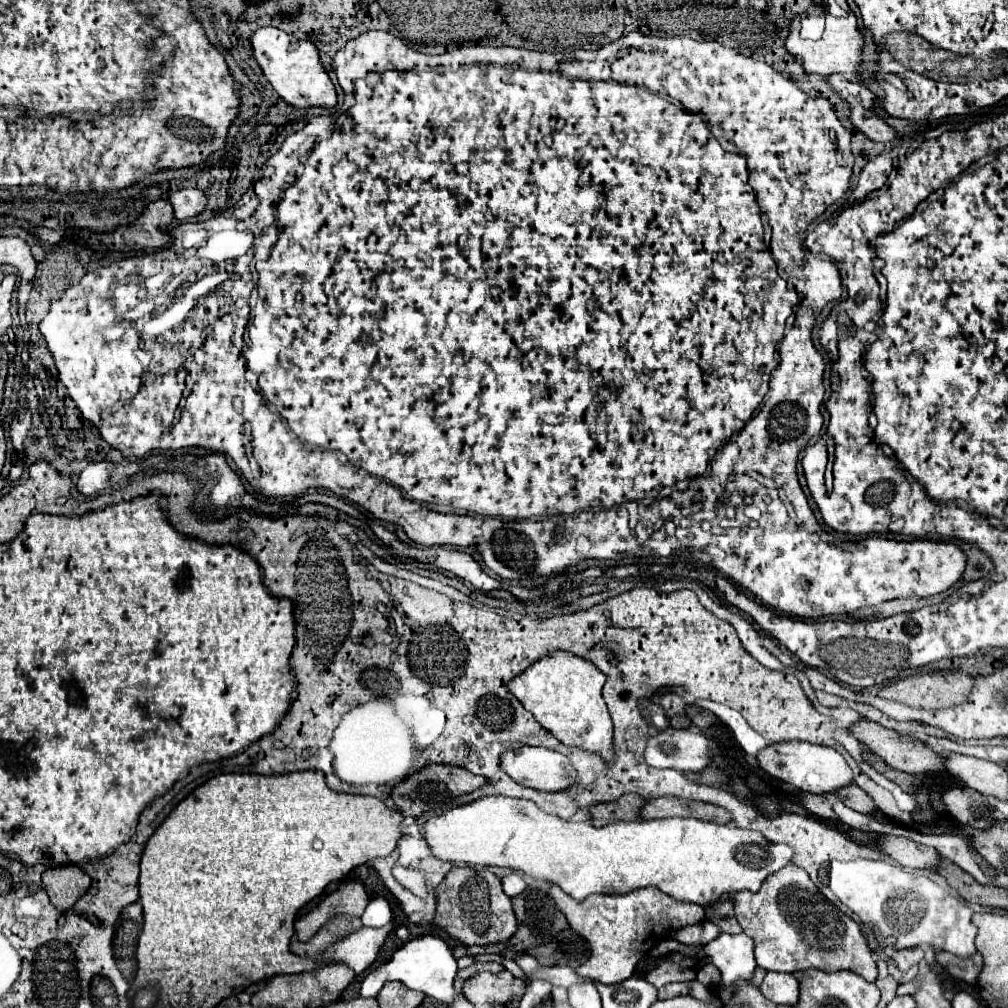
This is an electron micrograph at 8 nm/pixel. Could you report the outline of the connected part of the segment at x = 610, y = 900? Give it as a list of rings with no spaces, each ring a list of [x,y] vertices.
[[[550,885],[550,895],[566,915],[570,927],[590,945],[590,959],[576,973],[596,979],[604,985],[620,983],[632,977],[638,957],[646,955],[670,929],[682,929],[705,919],[705,909],[690,902],[676,901],[656,887],[644,887],[626,895],[592,895],[582,903],[566,895],[560,887]]]

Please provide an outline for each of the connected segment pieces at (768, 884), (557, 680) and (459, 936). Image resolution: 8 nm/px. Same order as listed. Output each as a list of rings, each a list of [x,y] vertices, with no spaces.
[[[786,865],[772,877],[766,877],[760,891],[742,891],[732,895],[736,901],[736,919],[744,933],[754,939],[758,965],[790,965],[790,973],[768,971],[760,989],[764,997],[778,1005],[796,1005],[800,987],[792,975],[802,969],[852,971],[866,981],[876,981],[876,961],[860,927],[836,909],[810,881],[808,873],[796,865]]]
[[[558,651],[536,661],[530,669],[520,673],[520,677],[514,677],[508,683],[508,689],[544,729],[554,733],[558,741],[586,751],[596,751],[606,761],[612,761],[612,719],[602,699],[604,683],[606,677],[592,663],[574,657],[572,653]]]
[[[454,867],[448,871],[444,881],[434,887],[436,895],[436,915],[434,925],[444,929],[458,943],[472,945],[492,945],[508,941],[516,931],[516,917],[512,911],[512,901],[504,895],[500,879],[488,869],[474,867]]]

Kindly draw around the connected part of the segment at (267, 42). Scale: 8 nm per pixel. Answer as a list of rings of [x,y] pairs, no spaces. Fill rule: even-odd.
[[[260,27],[252,33],[252,49],[258,65],[262,67],[272,89],[292,107],[308,109],[308,107],[324,107],[332,109],[336,105],[334,85],[324,71],[318,49],[310,41],[300,41],[276,27]]]

